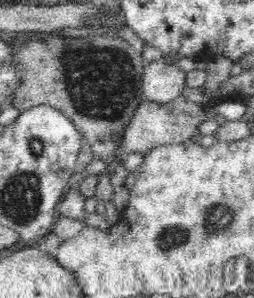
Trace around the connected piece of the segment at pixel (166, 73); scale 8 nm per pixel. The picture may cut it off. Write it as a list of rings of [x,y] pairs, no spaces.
[[[163,59],[146,62],[143,69],[142,88],[146,101],[165,103],[178,97],[185,85],[185,73]]]

